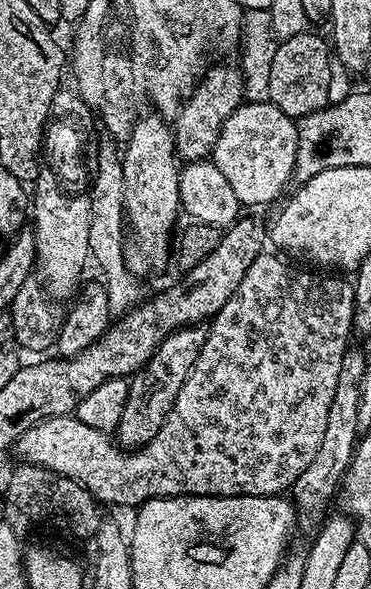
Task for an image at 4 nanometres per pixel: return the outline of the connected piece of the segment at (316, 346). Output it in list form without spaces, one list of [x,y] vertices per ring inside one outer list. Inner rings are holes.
[[[263,252],[259,258],[252,260],[248,272],[244,272],[244,280],[240,280],[240,288],[236,288],[236,292],[232,296],[232,300],[228,300],[228,304],[224,304],[224,308],[220,308],[220,312],[214,315],[208,326],[208,333],[204,340],[204,348],[200,348],[200,356],[196,356],[196,364],[192,364],[192,372],[188,376],[188,380],[184,380],[184,388],[180,388],[180,396],[176,396],[176,404],[172,404],[172,412],[168,412],[168,416],[164,420],[164,428],[160,428],[160,432],[156,432],[156,436],[152,436],[152,440],[147,443],[146,446],[123,448],[118,445],[117,441],[115,441],[107,431],[88,428],[88,424],[84,424],[77,418],[77,416],[61,414],[55,418],[46,418],[43,422],[37,422],[35,426],[28,428],[20,437],[18,437],[16,451],[18,450],[19,456],[22,457],[19,459],[21,459],[23,463],[32,466],[43,466],[44,468],[48,468],[60,476],[74,478],[78,482],[82,483],[84,489],[87,490],[95,500],[102,504],[107,502],[110,506],[131,506],[131,508],[137,508],[144,505],[149,498],[178,498],[181,494],[191,494],[192,496],[212,496],[213,498],[231,498],[237,494],[247,494],[248,496],[264,496],[265,494],[272,494],[278,496],[283,492],[289,491],[291,487],[293,487],[295,480],[298,479],[302,472],[304,472],[304,468],[308,468],[308,464],[312,464],[312,460],[315,459],[316,451],[320,449],[320,440],[324,436],[324,427],[328,424],[328,408],[332,408],[332,396],[336,393],[336,379],[340,376],[340,360],[344,360],[344,352],[351,345],[350,338],[352,339],[352,331],[354,328],[354,287],[349,281],[347,281],[347,279],[345,282],[345,280],[342,279],[342,276],[331,276],[329,273],[315,272],[310,268],[302,268],[306,270],[297,270],[296,267],[289,266],[289,264],[294,264],[287,261],[285,257],[279,256],[277,253],[274,254]]]

